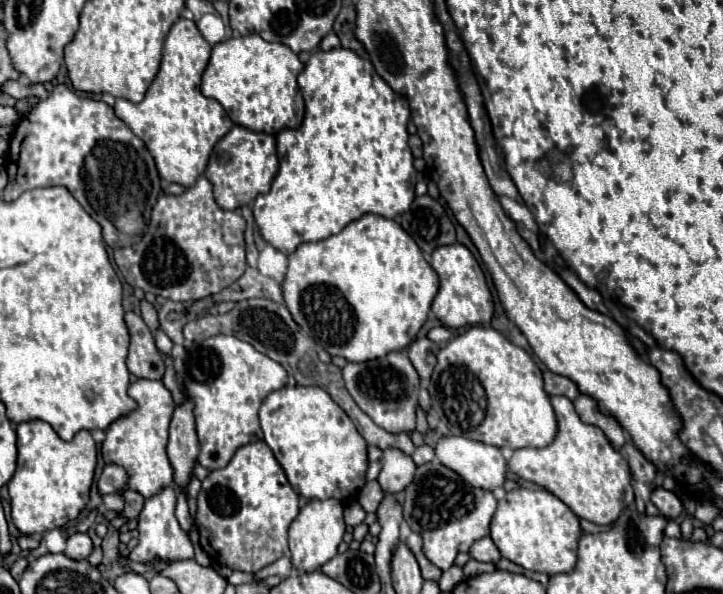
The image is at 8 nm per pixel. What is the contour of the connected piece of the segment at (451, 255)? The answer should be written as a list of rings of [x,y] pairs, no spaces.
[[[454,243],[450,247],[434,249],[430,265],[440,277],[440,291],[432,301],[432,311],[446,327],[458,329],[466,325],[488,325],[492,321],[494,303],[486,285],[486,277],[474,255],[464,245]]]

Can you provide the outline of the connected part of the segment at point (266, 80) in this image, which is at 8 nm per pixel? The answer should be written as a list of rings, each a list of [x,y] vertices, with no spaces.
[[[260,35],[232,37],[212,47],[212,57],[202,75],[202,93],[216,99],[236,125],[276,135],[282,129],[302,125],[304,99],[296,83],[302,67],[298,55],[282,43],[268,43]]]

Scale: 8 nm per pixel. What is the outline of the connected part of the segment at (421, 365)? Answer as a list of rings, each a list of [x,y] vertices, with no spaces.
[[[418,337],[412,341],[412,345],[408,349],[408,357],[410,357],[412,365],[416,367],[422,381],[430,379],[434,363],[436,363],[436,353],[438,353],[438,347],[428,337]]]

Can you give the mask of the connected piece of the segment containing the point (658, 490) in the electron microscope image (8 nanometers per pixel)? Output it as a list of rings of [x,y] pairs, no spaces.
[[[652,485],[652,491],[650,491],[650,501],[658,507],[658,511],[668,517],[668,519],[674,519],[680,515],[682,511],[682,501],[676,497],[676,493],[664,489],[662,485],[656,487]]]

